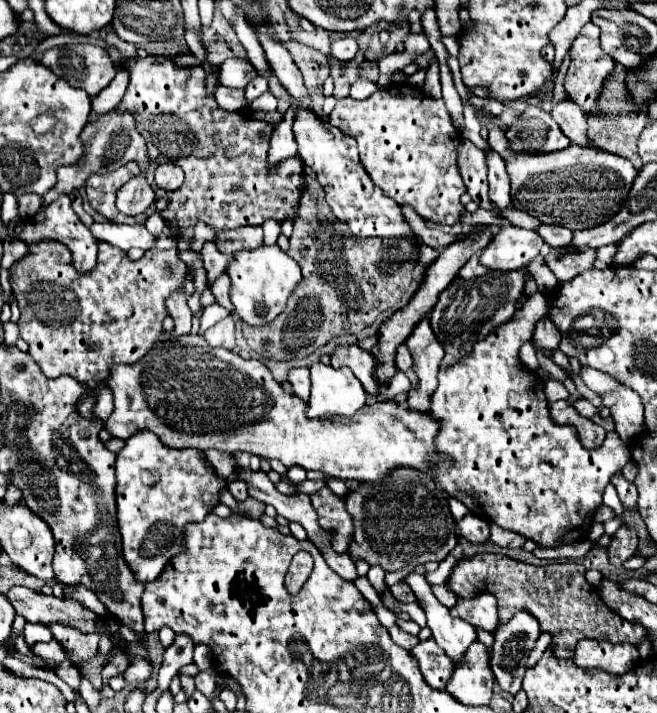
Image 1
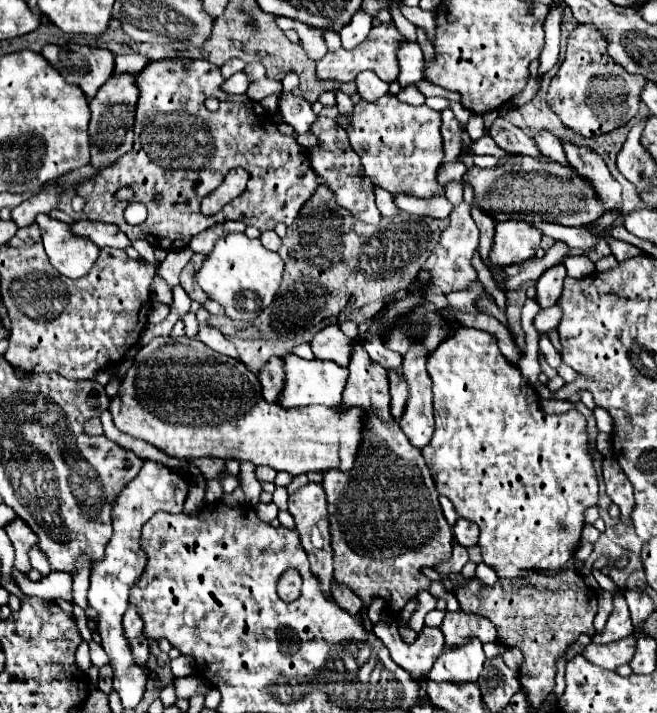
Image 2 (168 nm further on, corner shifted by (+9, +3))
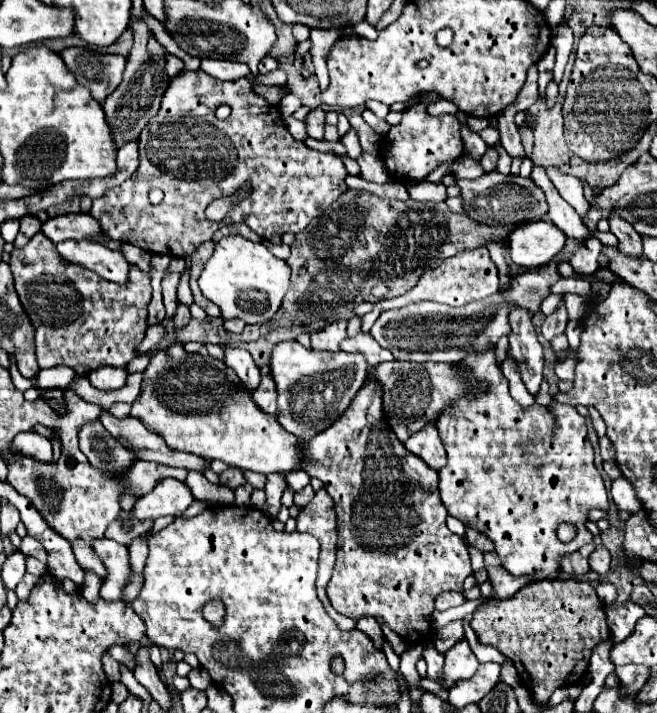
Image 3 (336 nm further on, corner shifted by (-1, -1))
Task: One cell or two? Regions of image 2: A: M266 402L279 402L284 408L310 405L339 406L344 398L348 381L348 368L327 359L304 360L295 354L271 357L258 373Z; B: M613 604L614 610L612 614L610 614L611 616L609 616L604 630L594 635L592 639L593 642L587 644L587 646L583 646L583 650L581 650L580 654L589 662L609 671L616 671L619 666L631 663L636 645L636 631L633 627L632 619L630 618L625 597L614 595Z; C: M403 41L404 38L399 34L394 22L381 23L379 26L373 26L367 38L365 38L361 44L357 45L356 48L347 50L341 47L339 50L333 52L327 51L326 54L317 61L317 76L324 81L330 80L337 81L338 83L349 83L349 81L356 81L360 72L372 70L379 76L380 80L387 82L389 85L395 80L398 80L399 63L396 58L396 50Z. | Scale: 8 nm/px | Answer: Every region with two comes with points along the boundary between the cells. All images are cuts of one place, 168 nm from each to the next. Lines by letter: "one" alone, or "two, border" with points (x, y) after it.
A: two, border (282, 357), (285, 380), (283, 391), (278, 400)
B: two, border (634, 635), (630, 634), (627, 637), (609, 643), (593, 642)
C: one

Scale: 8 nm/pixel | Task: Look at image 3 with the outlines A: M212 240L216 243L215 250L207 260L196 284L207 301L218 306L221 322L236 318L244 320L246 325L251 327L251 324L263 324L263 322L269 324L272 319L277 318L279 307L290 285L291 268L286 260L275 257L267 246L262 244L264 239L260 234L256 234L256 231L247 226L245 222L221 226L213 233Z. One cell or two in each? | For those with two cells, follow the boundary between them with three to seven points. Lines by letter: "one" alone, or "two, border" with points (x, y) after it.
A: two, border (215, 242), (227, 234), (242, 235), (247, 239), (261, 242)

